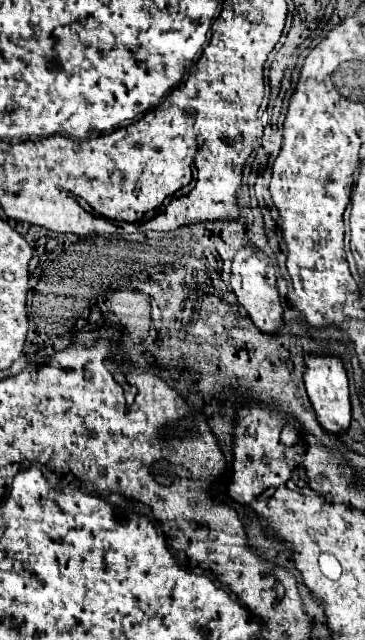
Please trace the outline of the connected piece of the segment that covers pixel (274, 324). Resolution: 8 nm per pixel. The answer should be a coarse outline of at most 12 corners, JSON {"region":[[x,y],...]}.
{"region":[[250,244],[234,256],[230,284],[262,334],[284,326],[276,270]]}

